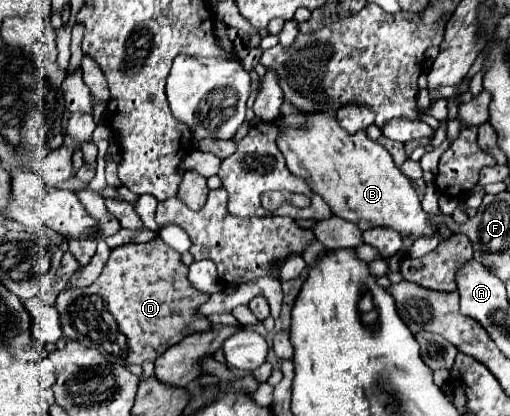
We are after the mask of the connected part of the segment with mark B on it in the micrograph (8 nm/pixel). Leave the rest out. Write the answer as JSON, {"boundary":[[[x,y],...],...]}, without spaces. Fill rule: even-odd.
{"boundary":[[[316,112],[316,114],[304,114],[304,116],[306,116],[306,124],[298,126],[298,128],[284,124],[282,116],[274,118],[274,124],[280,130],[276,144],[278,144],[278,150],[284,154],[288,170],[294,176],[306,180],[308,186],[312,188],[312,192],[316,192],[324,198],[324,202],[330,206],[334,216],[344,218],[348,222],[354,222],[360,230],[366,230],[372,226],[390,226],[390,228],[398,230],[402,236],[410,234],[410,236],[418,238],[418,236],[434,234],[434,228],[428,224],[428,214],[422,210],[420,198],[418,198],[414,186],[394,166],[394,160],[384,146],[370,140],[364,130],[360,130],[356,134],[348,134],[348,132],[340,130],[334,114]]]}

